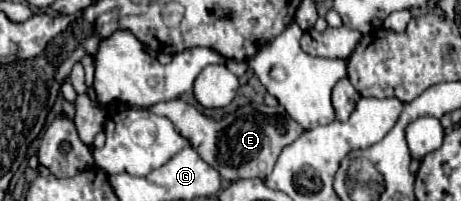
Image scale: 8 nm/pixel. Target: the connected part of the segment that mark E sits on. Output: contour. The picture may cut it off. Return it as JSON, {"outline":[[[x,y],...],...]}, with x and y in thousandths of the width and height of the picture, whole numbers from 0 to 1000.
{"outline":[[[367,498],[367,507],[345,507],[323,537],[332,567],[362,577],[380,627],[384,657],[410,687],[414,726],[427,746],[427,766],[462,826],[479,886],[488,896],[523,896],[523,886],[575,886],[592,826],[597,796],[605,786],[610,746],[627,716],[640,706],[657,637],[618,557],[614,527],[527,527],[514,537],[505,567],[484,577],[479,597],[462,597],[445,567],[436,567],[423,527],[397,507],[397,498]]]}

